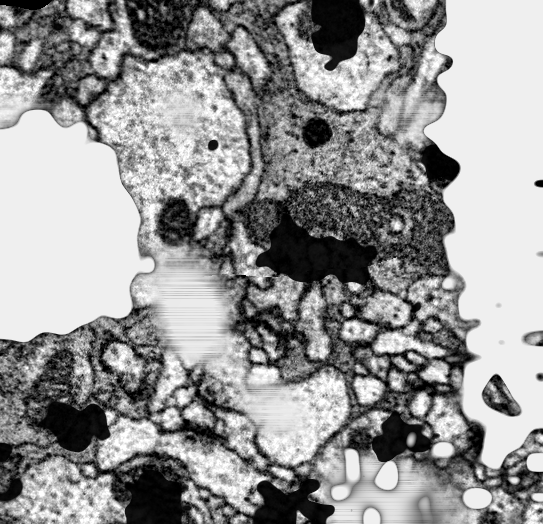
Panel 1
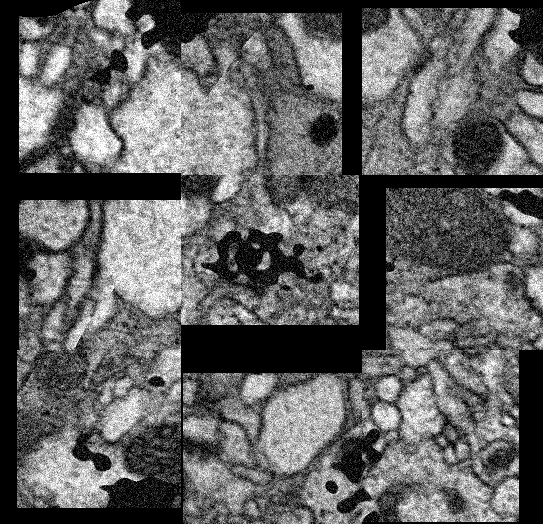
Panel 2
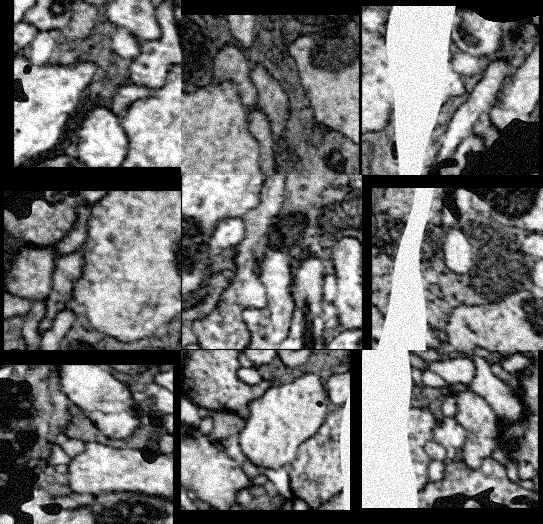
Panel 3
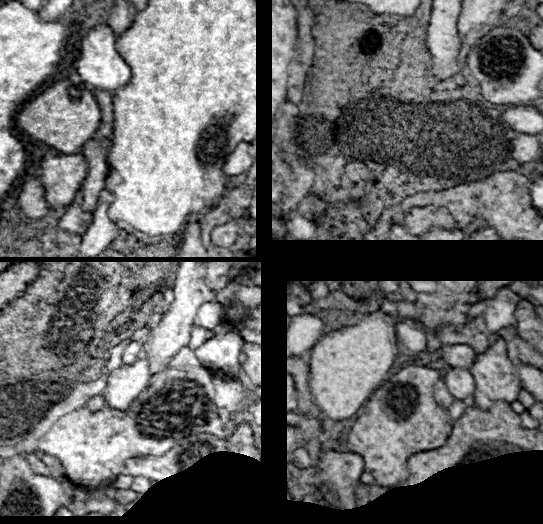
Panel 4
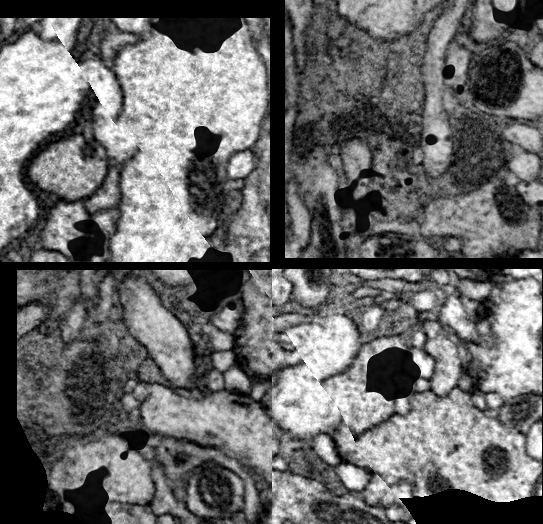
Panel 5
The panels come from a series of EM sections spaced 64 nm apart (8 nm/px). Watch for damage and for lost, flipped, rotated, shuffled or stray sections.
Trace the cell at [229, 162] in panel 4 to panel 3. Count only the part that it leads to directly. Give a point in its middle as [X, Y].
[229, 231]

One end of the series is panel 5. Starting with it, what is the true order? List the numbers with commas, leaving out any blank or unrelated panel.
5, 3, 1, 2, 4

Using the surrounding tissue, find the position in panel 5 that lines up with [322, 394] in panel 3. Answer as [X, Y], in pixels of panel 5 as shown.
[349, 326]

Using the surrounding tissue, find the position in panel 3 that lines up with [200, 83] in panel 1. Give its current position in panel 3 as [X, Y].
[220, 110]

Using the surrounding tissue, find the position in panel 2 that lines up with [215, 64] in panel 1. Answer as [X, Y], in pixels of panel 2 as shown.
[201, 89]

